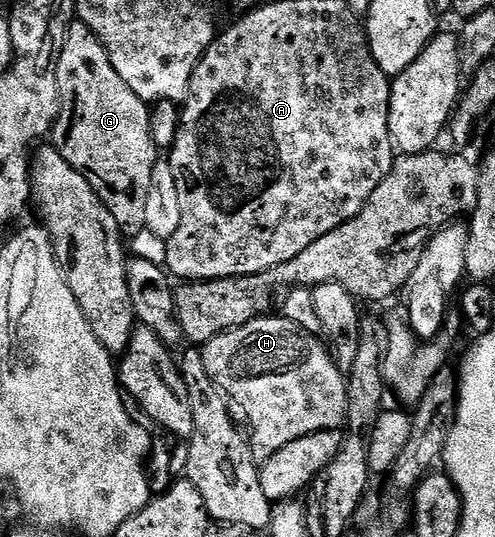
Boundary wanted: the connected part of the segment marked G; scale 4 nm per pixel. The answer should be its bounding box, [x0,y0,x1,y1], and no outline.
[54,21,158,236]

